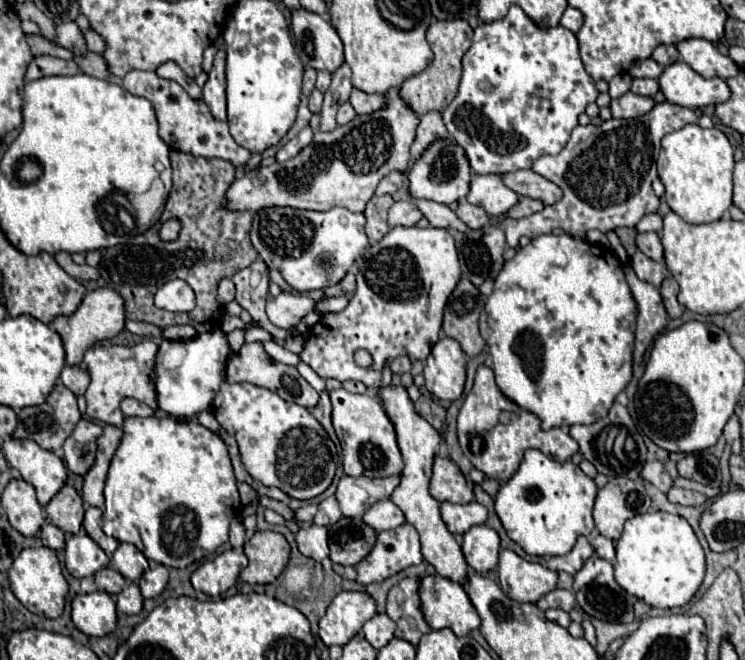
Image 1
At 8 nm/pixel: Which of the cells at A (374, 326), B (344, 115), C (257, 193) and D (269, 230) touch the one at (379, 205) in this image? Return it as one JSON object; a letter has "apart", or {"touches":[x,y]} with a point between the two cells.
{"A":{"touches":[381,238]},"B":"apart","C":{"touches":[368,201]},"D":{"touches":[364,228]}}

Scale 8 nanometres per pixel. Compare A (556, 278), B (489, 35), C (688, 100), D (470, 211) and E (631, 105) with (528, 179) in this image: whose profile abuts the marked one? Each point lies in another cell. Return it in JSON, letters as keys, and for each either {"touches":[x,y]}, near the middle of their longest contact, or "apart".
{"A":"apart","B":{"touches":[515,170]},"C":"apart","D":"apart","E":"apart"}

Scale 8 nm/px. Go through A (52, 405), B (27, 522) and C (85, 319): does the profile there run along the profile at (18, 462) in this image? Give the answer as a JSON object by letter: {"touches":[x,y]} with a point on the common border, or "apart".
{"A":{"touches":[37,444]},"B":{"touches":[34,490]},"C":"apart"}

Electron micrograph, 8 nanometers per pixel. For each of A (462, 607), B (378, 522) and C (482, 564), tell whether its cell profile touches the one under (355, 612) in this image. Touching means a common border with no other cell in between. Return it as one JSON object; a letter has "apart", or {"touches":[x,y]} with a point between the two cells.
{"A":"apart","B":"apart","C":"apart"}

